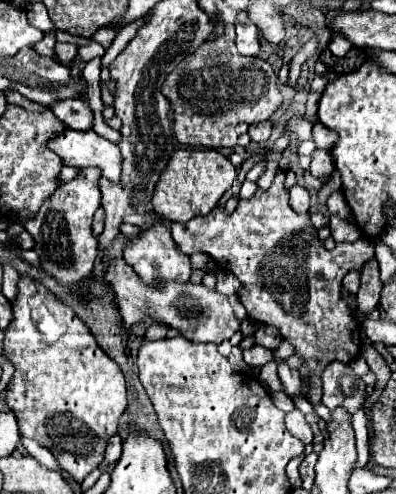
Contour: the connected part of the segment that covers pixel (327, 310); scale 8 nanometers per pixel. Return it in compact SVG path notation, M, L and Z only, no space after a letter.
M280 172L270 190L258 188L254 198L238 202L234 214L212 210L184 224L172 224L170 230L178 250L188 256L206 252L242 282L238 298L248 316L278 328L282 338L294 346L294 354L302 358L300 376L310 378L306 396L316 406L322 400L322 370L334 360L350 364L360 352L360 324L342 298L342 278L354 268L360 270L374 256L374 246L360 238L326 250L308 218L308 214L296 214L290 208L284 172Z

